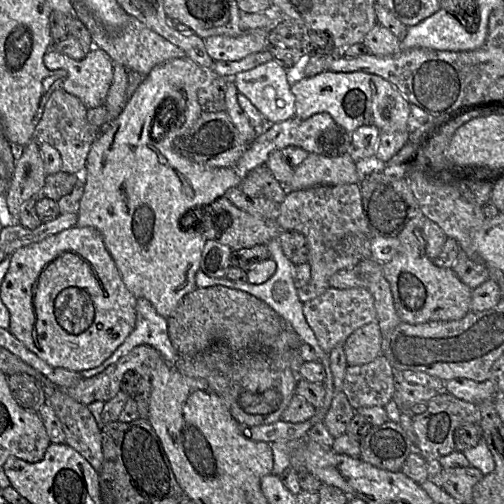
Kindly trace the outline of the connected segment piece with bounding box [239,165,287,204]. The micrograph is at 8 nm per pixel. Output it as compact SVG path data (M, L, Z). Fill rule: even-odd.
M266 165L243 175L239 187L248 196L267 198L278 204L281 204L287 195L286 187L274 178Z

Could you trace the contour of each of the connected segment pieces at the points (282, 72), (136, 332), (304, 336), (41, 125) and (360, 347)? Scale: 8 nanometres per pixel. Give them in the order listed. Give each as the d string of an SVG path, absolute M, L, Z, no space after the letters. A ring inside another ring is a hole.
M271 59L233 77L238 92L245 95L269 124L295 116L295 96L291 91L291 71Z
M137 298L135 327L133 331L130 333L130 335L126 338L126 340L101 365L99 365L96 368L84 370L83 372L78 372L78 373L82 375L83 379L92 378L93 376L104 371L108 366L116 362L120 357L126 355L132 349L134 349L139 345L149 345L155 348L163 357L165 362L168 364L173 364L179 355L178 352L173 347L168 335L167 318L161 316L156 311L156 309L151 304L151 302L145 298Z
M279 236L275 239L272 239L266 245L267 248L269 249L271 259L273 259L277 264L276 272L266 282L256 285L256 284L250 284L248 282L235 282L227 278L211 278L199 269L195 275L195 284L197 288L224 286L231 289L244 291L246 293L249 293L250 295L259 298L260 300L265 302L268 306L270 306L277 314L279 314L282 318L284 318L293 327L293 329L299 335L303 343L306 343L313 348L317 356L317 361L321 362L325 368L326 375L323 384L326 393L325 393L325 398L322 407L320 409L316 409L315 415L306 421L312 421L313 424L316 424L318 422L323 422L324 416L326 415L331 405L333 396L335 394L335 386L333 382L332 371L330 368L329 354L326 353L321 348L313 330L310 328L310 326L308 325L305 319L305 316L303 314L303 303L298 297L298 292L294 284L295 264L293 264L284 254L279 241Z
M58 88L47 99L42 116L35 127L33 139L39 143L48 143L59 151L62 172L83 173L91 145L100 133L100 128L87 121L86 113L86 106L77 97Z
M377 322L356 329L345 341L343 349L348 366L367 364L383 353L383 337Z

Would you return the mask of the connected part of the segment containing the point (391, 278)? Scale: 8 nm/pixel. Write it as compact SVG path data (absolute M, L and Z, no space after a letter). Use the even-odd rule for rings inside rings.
M422 212L411 219L397 236L399 247L392 260L381 263L397 314L401 322L408 324L462 319L470 311L472 289L462 283L452 269L436 266L426 255L425 220L430 219Z

